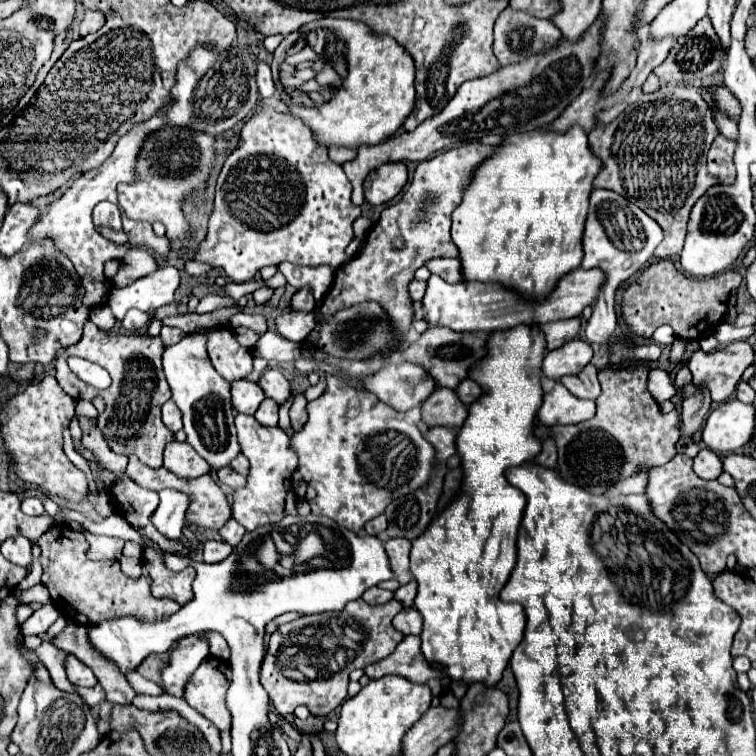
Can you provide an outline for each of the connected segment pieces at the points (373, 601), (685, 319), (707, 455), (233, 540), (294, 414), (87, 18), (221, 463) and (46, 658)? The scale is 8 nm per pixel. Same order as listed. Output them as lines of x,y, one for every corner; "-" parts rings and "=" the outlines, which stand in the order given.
380,587
366,589
364,595
362,595
362,599
364,599
366,603
370,603
370,605
382,605
382,603
390,601
392,597
394,597
392,591
386,591
386,589
380,589
=
660,259
642,271
642,275
624,291
622,315
630,329
640,337
652,337
652,333
668,323
682,339
702,339
716,331
728,309
728,295
742,283
740,273
726,271
708,279
692,279
680,273
670,259
=
702,449
696,457
694,457
694,473
702,479
718,479
718,475
722,473
722,461
718,459
718,455
710,449
=
230,519
220,531
220,537
228,543
228,545
232,545
232,547
236,547
238,543
240,543
240,539
244,537
244,533
246,533
246,529
236,521
236,519
=
304,393
294,395
294,403
290,407
290,419
292,419
292,429
300,429
306,421
306,397
=
86,11
82,23
80,23
80,37
98,31
104,25
104,15
100,11
=
184,335
182,341
164,349
162,367
172,391
172,401
182,413
186,441
202,459
208,461
212,473
216,473
220,467
228,467
230,461
240,453
240,443
234,429
236,411
230,403
230,383
212,369
204,341
204,335
=
42,641
42,645
36,647
34,653
42,661
42,665
48,669
48,673
50,673
50,677
58,689
74,691
74,687
68,681
66,671
64,671
64,653
58,647
54,647
52,641

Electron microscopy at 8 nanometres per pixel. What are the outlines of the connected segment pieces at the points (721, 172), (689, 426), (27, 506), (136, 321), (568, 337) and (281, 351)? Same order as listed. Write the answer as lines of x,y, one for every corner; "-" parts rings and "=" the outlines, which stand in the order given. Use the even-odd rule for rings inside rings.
722,133
716,135
710,151
708,151
708,173
714,175
720,183
728,185
736,181
736,171
734,171
734,149
736,149
736,139
728,139
=
700,387
700,393
696,397
684,399
682,415
680,415
680,435
684,435
684,437
694,435
694,431
702,425
702,419
708,413
710,403
712,403
710,393
704,387
=
26,497
22,501
22,511
26,515
42,515
44,513
44,507
42,507
42,501
38,497
=
130,309
126,313
126,317
122,319
122,327
128,331
128,333
140,333
148,323
150,323
150,315
148,313
142,313
138,309
=
580,317
576,319
566,319
566,321
552,321
552,323
546,323
542,325
542,331
546,335
546,341
548,341
548,351
552,349
558,349
562,347
564,343
572,341
578,331
580,331
=
266,331
258,341
256,345
252,347
252,353
258,355
258,357
264,357
268,361
278,361
278,363
284,363
284,361
294,361
298,359
300,355
300,345
298,343
292,343
280,335
276,335
274,331

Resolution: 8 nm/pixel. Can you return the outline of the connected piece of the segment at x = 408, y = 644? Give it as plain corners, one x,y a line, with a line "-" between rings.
408,635
402,640
402,643
392,651
382,661
372,663
370,667
364,669
364,673
370,679
380,679
384,675
402,675
414,683
426,683
434,695
440,695
448,689
450,679
448,675
442,673
442,669
436,665
432,667
422,651
420,651
420,636

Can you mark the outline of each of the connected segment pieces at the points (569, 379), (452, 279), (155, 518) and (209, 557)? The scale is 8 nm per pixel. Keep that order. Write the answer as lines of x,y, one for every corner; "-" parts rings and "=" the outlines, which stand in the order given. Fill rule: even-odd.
590,363
580,371
580,375
566,375
560,379
560,383
576,397
582,399
598,399
600,397
600,383
596,379
598,369
=
430,259
426,263
426,269
430,269
430,273
440,275
448,283
460,283
462,281
460,259
=
164,489
158,495
160,503
152,513
152,523
168,539
180,539
184,527
184,513
188,509
188,497
174,489
=
206,541
204,543
204,561
206,563
218,563
230,555
230,547
226,543

